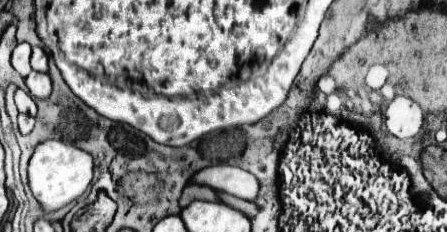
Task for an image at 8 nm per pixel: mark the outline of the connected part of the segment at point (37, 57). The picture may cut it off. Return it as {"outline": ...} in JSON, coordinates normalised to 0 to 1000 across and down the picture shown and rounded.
{"outline":[[[87,198],[74,207],[69,284],[74,284],[74,302],[83,302],[83,310],[105,310],[105,233],[101,233],[96,207],[87,207]]]}

